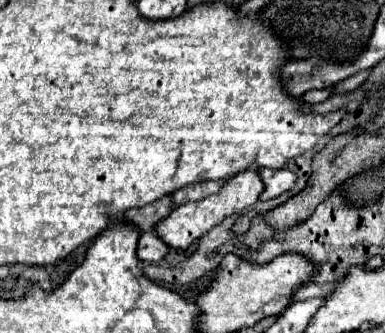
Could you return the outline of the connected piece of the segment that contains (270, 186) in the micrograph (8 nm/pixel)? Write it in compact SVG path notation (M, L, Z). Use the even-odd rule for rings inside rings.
M261 168L259 176L261 176L263 184L265 184L265 190L259 196L259 200L271 200L271 198L291 190L293 184L295 184L295 174L291 170L287 170L287 168L279 168L279 170Z

